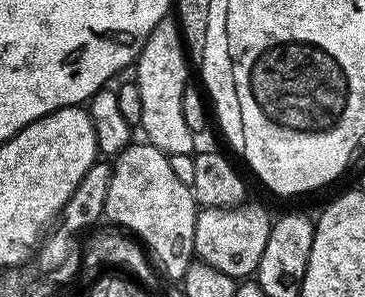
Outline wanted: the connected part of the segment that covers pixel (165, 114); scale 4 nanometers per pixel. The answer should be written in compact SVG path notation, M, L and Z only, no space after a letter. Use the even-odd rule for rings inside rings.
M166 18L154 26L154 30L144 40L140 57L134 65L134 83L142 93L142 118L139 127L144 128L147 143L158 150L174 154L192 156L197 151L197 137L186 126L186 118L182 118L182 94L190 86L188 80L188 63L190 57L184 47L184 37L180 34L179 23L175 19Z

